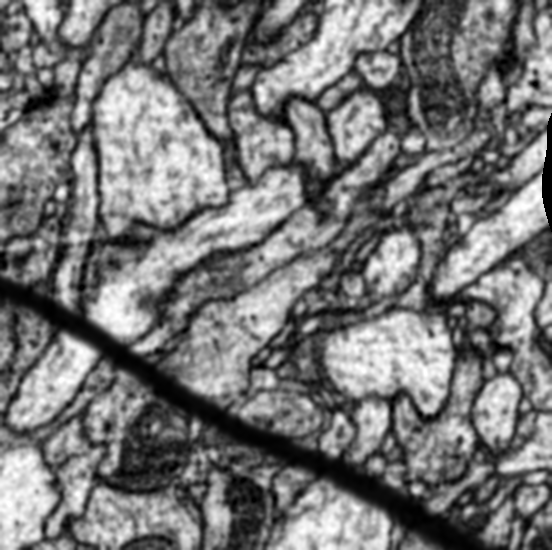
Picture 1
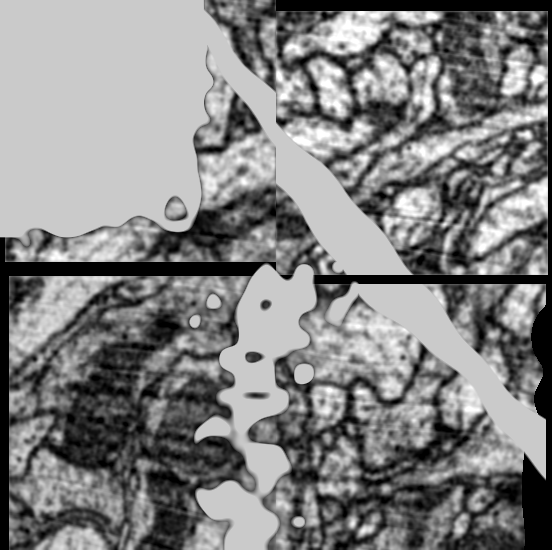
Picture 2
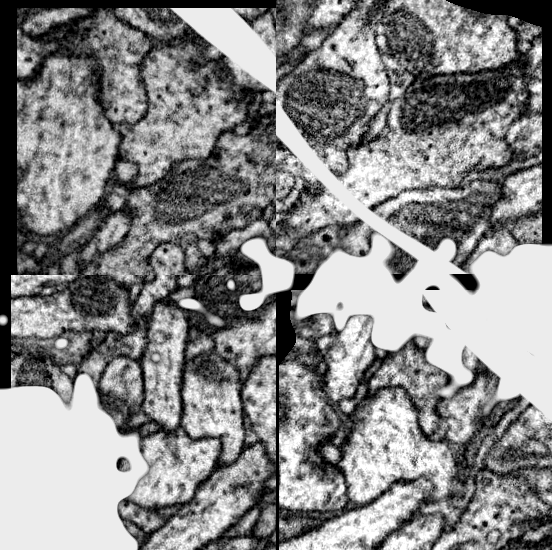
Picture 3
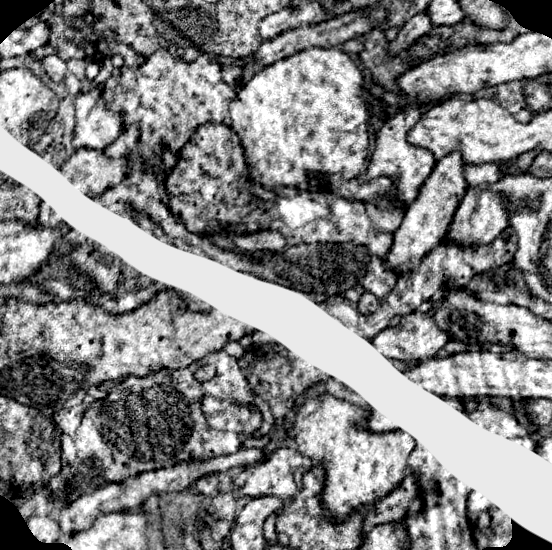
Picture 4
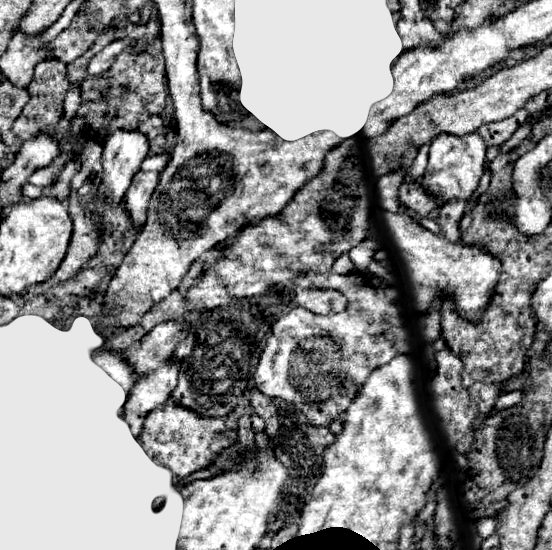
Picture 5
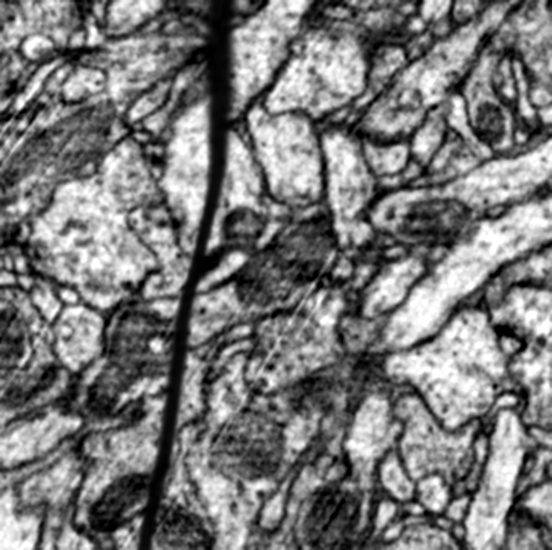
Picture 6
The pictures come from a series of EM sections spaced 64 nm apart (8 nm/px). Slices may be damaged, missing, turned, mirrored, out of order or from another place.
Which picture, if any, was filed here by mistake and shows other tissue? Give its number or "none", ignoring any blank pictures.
none

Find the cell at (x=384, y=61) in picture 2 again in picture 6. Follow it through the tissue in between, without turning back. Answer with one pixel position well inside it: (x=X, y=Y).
(x=387, y=159)

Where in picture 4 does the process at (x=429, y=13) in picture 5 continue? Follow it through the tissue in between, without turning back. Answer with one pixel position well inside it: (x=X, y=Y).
(x=545, y=165)

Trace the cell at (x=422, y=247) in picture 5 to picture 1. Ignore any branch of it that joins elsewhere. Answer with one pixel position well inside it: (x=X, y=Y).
(x=415, y=352)

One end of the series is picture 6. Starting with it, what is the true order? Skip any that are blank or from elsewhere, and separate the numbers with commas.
6, 3, 4, 1, 2, 5

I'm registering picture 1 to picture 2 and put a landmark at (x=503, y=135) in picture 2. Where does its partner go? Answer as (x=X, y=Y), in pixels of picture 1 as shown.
(x=477, y=150)

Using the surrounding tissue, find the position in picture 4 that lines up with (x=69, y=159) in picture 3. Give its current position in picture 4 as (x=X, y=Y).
(x=285, y=111)

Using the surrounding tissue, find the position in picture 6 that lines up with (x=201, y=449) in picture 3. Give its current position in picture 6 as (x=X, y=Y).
(x=288, y=96)

